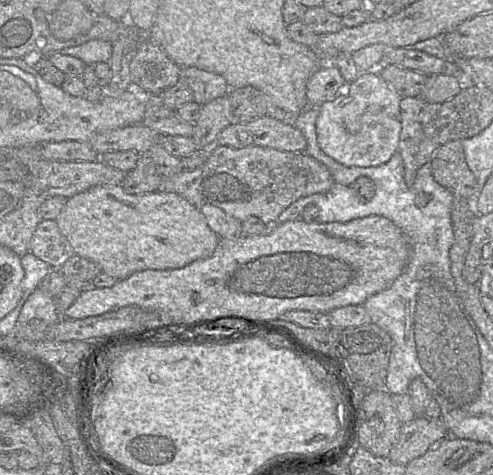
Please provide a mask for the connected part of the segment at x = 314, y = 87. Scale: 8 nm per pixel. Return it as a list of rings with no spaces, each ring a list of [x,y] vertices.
[[[324,63],[306,83],[309,107],[320,107],[339,96],[339,88],[347,83],[333,63]]]

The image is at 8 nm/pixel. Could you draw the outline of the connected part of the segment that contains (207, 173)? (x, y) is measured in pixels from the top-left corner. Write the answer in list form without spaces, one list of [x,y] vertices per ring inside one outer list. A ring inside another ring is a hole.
[[[215,144],[208,159],[199,168],[174,176],[161,176],[158,191],[176,193],[200,208],[211,204],[239,221],[254,216],[265,223],[275,222],[279,215],[301,197],[325,193],[335,183],[328,168],[305,152],[281,151],[248,146],[235,149]]]

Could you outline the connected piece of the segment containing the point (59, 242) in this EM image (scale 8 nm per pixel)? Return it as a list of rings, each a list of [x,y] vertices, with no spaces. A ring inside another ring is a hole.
[[[41,220],[32,236],[30,252],[52,268],[60,268],[75,254],[67,238],[60,232],[56,220]]]

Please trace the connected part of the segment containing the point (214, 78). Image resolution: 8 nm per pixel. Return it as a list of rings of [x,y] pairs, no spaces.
[[[195,67],[181,68],[179,81],[189,86],[193,93],[194,102],[201,106],[228,95],[230,90],[221,75]]]

